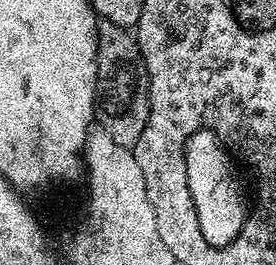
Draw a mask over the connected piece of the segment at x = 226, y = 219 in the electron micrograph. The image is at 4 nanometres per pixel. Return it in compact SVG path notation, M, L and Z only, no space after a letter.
M198 130L187 142L187 175L189 176L189 192L193 196L193 204L197 208L197 220L201 228L201 236L210 246L228 246L241 232L243 222L247 218L249 198L243 195L243 186L235 175L236 163L226 146L219 141L211 130Z

